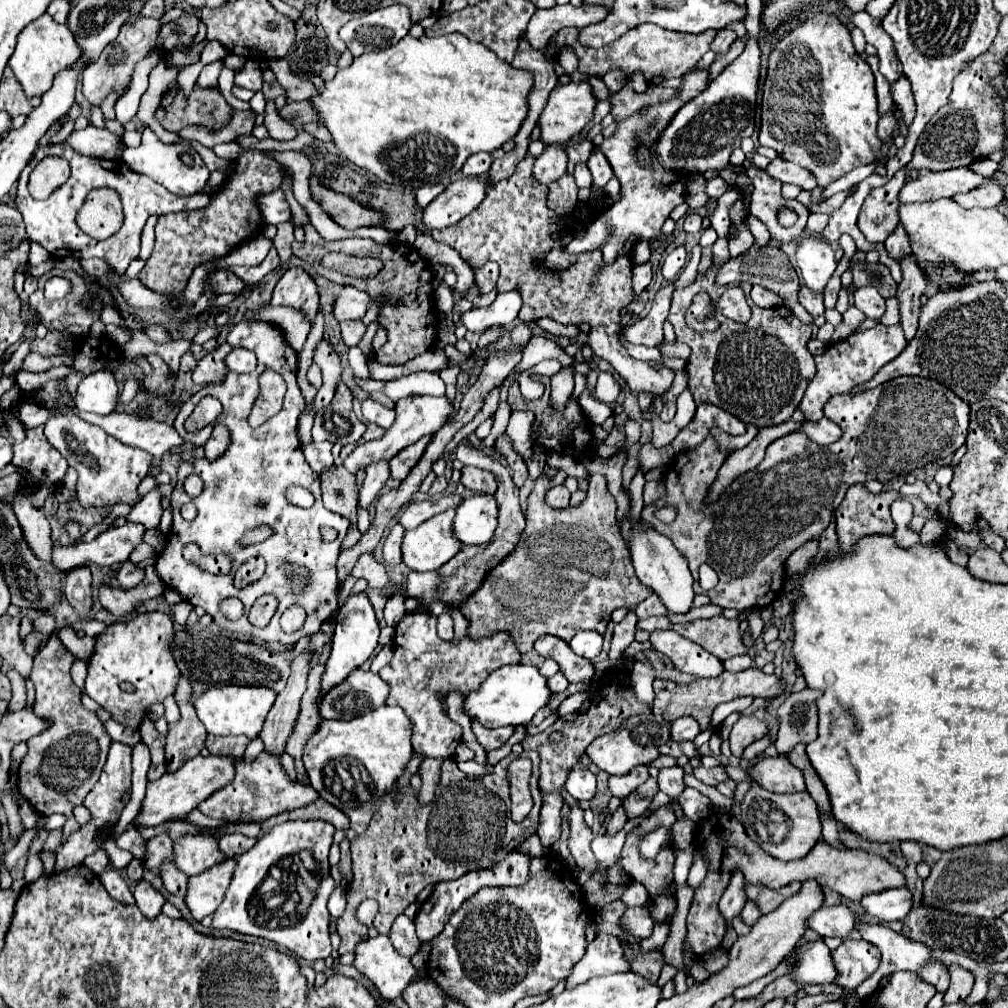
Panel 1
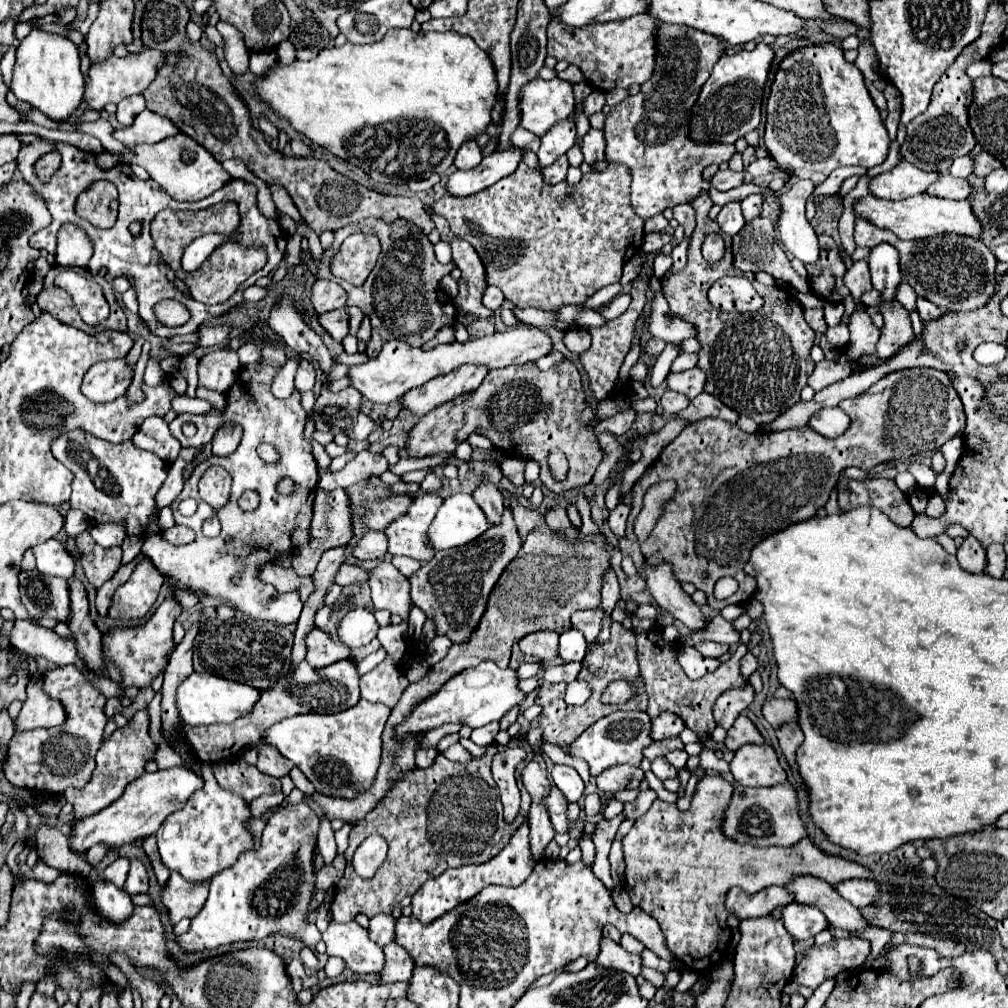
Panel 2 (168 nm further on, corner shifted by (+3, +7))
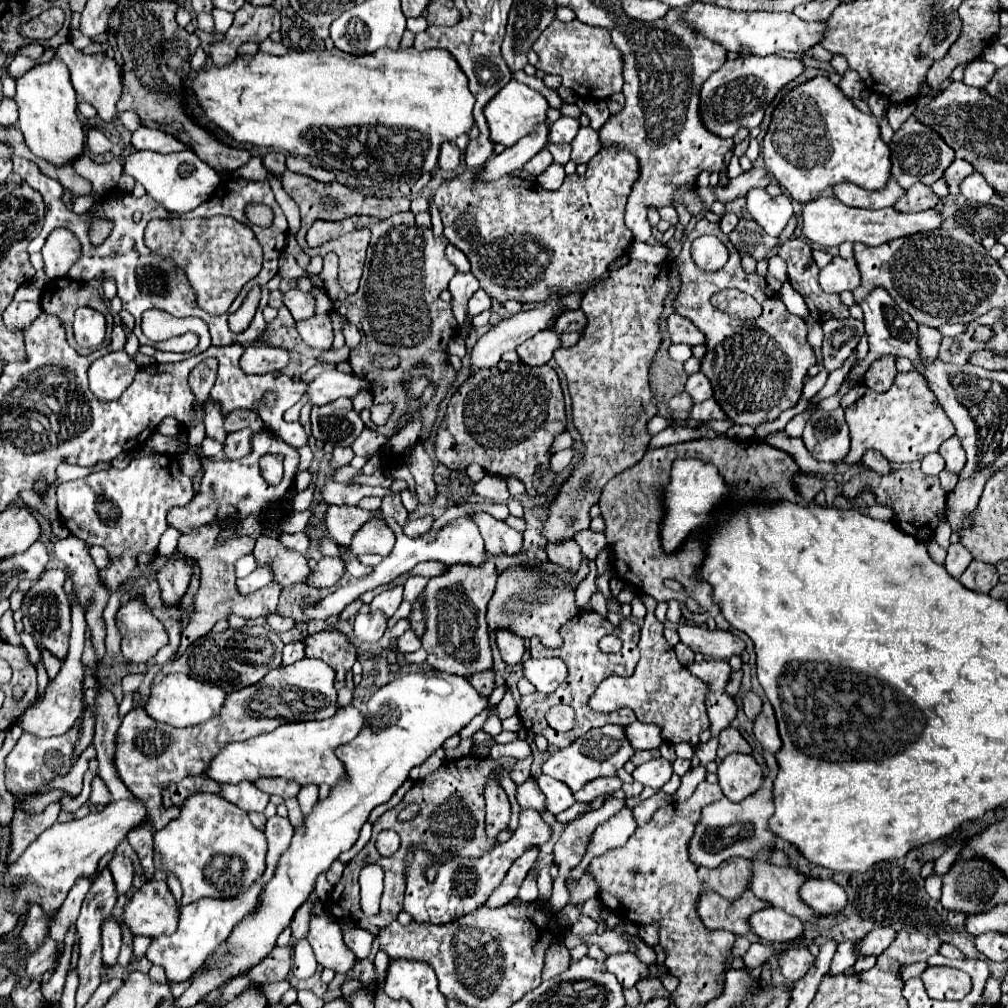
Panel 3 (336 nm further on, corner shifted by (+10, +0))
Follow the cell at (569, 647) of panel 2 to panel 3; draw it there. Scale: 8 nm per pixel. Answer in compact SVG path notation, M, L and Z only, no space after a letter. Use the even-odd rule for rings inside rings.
M554 657L526 659L522 667L524 667L524 677L540 693L552 693L566 679L568 673L562 659L554 659Z

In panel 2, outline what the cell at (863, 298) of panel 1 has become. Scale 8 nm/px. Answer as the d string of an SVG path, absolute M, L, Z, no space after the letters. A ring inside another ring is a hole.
M867 260L853 262L851 268L845 272L845 286L849 288L853 298L861 298L865 292L873 290L873 284L869 284L869 264Z

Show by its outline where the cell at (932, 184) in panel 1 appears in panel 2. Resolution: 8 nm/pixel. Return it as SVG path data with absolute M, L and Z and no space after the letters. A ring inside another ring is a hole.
M899 162L893 170L879 174L871 180L871 194L887 200L905 200L909 196L923 194L933 180L937 180L941 172L921 172L909 162Z

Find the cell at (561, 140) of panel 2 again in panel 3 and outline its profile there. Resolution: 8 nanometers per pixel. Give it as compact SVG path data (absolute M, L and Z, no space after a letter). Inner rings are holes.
M560 117L556 123L550 125L550 135L548 141L552 143L572 143L572 139L576 137L580 127L580 121L574 117Z

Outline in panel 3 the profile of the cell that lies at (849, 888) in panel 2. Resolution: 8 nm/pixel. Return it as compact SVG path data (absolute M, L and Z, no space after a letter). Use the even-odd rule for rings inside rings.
M806 879L798 891L804 905L808 905L818 915L832 915L846 907L846 891L834 881Z

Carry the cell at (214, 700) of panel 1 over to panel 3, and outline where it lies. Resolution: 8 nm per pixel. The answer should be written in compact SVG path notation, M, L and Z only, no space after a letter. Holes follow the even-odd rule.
M170 673L150 689L150 695L144 703L144 711L146 715L150 715L152 719L160 723L168 723L172 727L190 727L190 725L204 723L210 717L218 715L224 699L226 699L226 693L220 687L200 683L182 673Z

